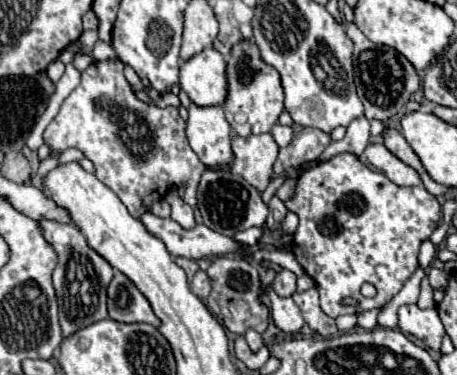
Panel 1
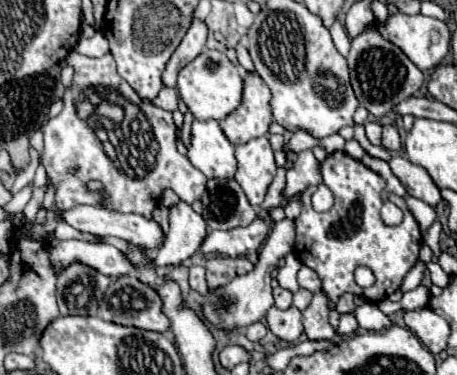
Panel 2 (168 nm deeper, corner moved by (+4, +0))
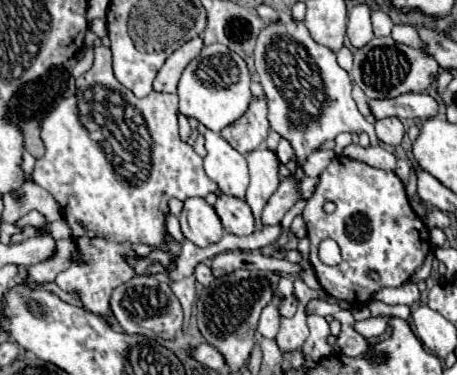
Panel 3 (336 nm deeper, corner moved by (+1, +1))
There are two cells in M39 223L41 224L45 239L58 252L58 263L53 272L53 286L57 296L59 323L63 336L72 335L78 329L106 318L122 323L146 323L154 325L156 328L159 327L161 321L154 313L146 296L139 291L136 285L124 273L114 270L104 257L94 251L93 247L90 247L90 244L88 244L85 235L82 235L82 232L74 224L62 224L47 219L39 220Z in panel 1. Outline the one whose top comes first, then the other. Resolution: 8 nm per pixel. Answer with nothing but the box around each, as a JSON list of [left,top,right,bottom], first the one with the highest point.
[[39,219,115,336],[107,270,161,328]]

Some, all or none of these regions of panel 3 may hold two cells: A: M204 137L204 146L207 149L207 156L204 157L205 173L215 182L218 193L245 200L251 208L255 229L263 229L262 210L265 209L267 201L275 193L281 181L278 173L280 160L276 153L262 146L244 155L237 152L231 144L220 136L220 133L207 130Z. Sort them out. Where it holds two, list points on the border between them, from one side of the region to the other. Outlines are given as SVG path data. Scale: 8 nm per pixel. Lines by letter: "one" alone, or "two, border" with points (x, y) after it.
A: two, border (246, 155), (249, 182), (244, 199)

